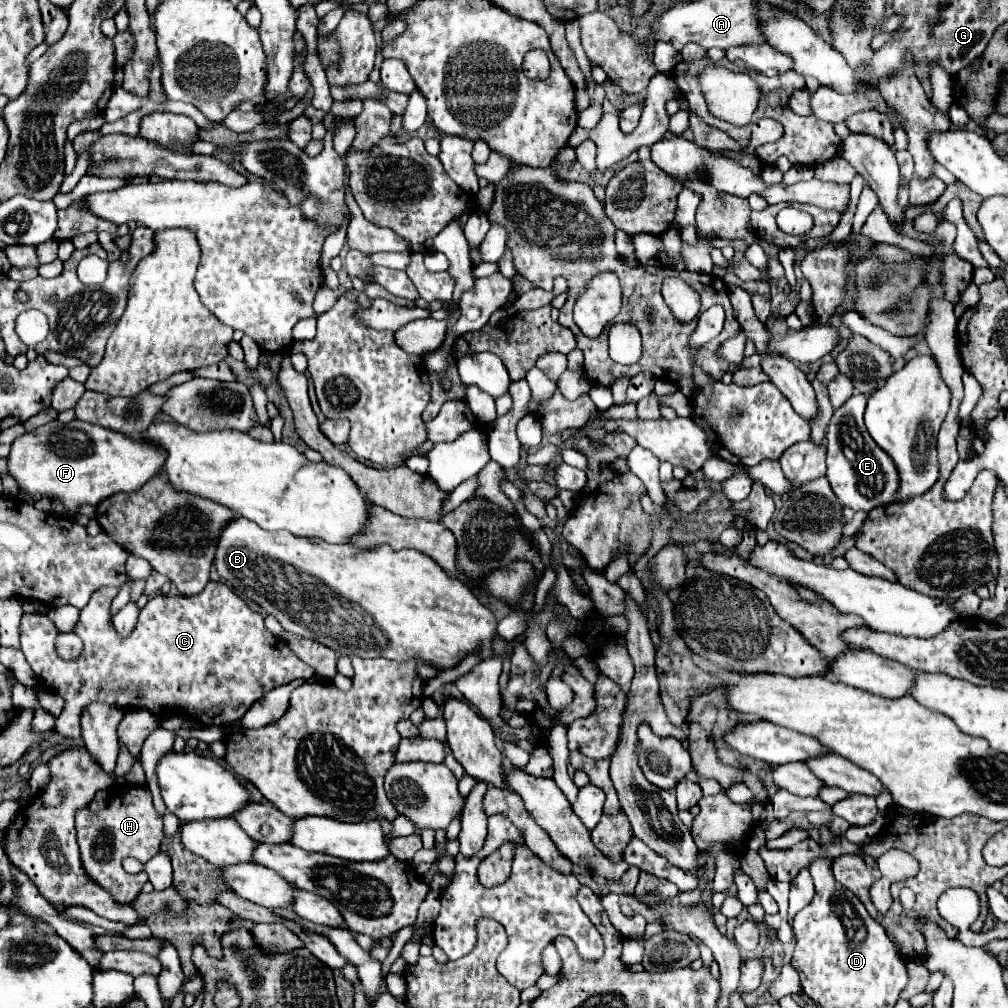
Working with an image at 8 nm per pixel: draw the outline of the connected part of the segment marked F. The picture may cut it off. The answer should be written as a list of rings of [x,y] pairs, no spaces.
[[[72,420],[62,424],[48,422],[14,440],[8,454],[8,476],[12,476],[26,496],[50,496],[58,500],[70,516],[80,506],[98,506],[106,496],[116,492],[134,492],[146,480],[162,470],[162,452],[134,444],[130,436],[106,430],[102,426]]]

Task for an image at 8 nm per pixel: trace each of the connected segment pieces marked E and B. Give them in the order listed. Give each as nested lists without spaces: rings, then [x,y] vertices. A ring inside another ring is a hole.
[[[854,392],[854,396],[844,406],[834,410],[834,416],[826,430],[826,446],[828,446],[826,478],[842,504],[850,506],[852,510],[870,512],[876,506],[894,502],[900,488],[900,474],[894,460],[890,460],[890,456],[868,436],[868,430],[862,420],[864,406],[866,396]]]
[[[236,516],[232,518],[230,522],[226,522],[220,530],[220,536],[218,536],[218,542],[216,542],[216,556],[214,556],[214,566],[216,566],[216,572],[224,578],[224,582],[242,598],[242,600],[252,600],[256,602],[266,614],[272,614],[284,630],[292,632],[292,634],[298,634],[302,638],[312,638],[312,640],[318,640],[322,642],[324,646],[332,648],[334,652],[342,652],[344,656],[362,656],[362,658],[388,658],[388,660],[406,660],[410,658],[412,654],[420,656],[424,662],[430,662],[438,668],[452,668],[458,664],[458,652],[460,654],[468,654],[472,652],[474,648],[480,650],[482,658],[490,658],[492,652],[490,652],[490,640],[494,638],[496,634],[496,618],[494,614],[484,606],[480,604],[480,600],[474,596],[472,590],[468,590],[466,584],[462,584],[460,580],[456,578],[450,578],[432,558],[428,558],[426,554],[422,552],[414,552],[414,550],[392,550],[388,544],[378,544],[374,548],[368,548],[368,550],[362,550],[358,548],[356,544],[352,542],[344,542],[344,544],[330,544],[322,538],[300,538],[300,536],[292,536],[290,532],[268,532],[264,528],[258,528],[258,524],[254,524],[252,520],[246,520],[242,516]]]

